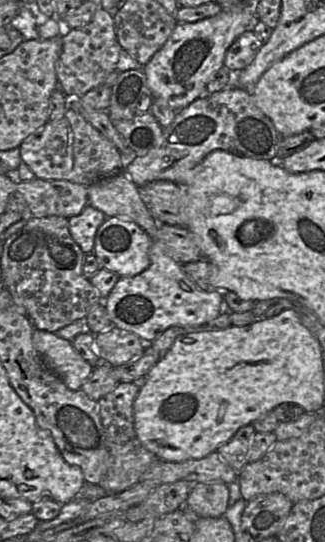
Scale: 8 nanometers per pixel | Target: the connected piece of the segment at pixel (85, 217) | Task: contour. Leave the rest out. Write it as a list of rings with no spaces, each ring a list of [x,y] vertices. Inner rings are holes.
[[[88,204],[79,215],[68,219],[70,235],[86,255],[93,253],[96,232],[106,218],[103,212]]]

